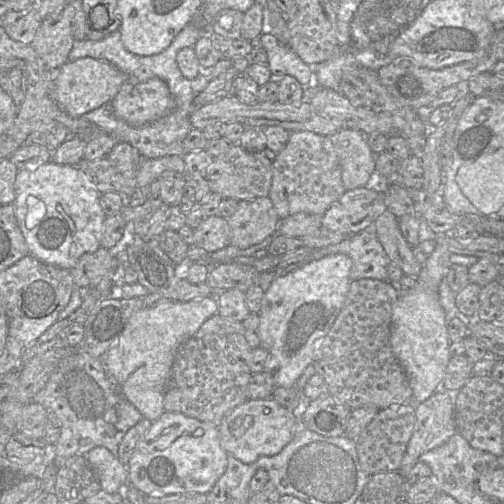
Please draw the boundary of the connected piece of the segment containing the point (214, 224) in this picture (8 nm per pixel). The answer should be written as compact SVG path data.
M211 216L194 230L195 246L207 253L218 251L230 245L230 229L226 219Z

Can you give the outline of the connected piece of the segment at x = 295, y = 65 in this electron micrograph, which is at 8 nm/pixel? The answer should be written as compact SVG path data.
M262 33L260 42L267 53L267 66L273 77L280 79L285 75L291 75L306 88L319 86L314 78L314 67L303 62L287 45L283 45L277 37L271 33Z

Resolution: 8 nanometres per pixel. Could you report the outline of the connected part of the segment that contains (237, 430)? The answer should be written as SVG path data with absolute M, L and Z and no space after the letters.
M269 399L246 400L233 408L222 420L219 428L221 446L245 464L255 462L261 456L278 454L294 437L298 420L293 411Z

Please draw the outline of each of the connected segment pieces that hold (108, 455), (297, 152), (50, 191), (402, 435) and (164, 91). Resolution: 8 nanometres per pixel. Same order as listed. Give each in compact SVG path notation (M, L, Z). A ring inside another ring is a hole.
M95 447L84 455L95 472L101 490L109 494L118 493L128 483L127 465L105 447Z
M311 131L290 132L285 148L272 161L272 171L268 197L280 220L300 212L323 215L346 191L331 138Z
M50 160L37 167L18 170L15 216L29 254L44 263L70 270L83 254L97 251L106 219L101 195L77 166Z
M415 404L381 409L356 439L356 450L362 469L372 476L378 472L399 471L408 442L415 428Z
M153 77L141 83L126 81L110 102L114 114L132 126L158 120L175 107L167 84Z

